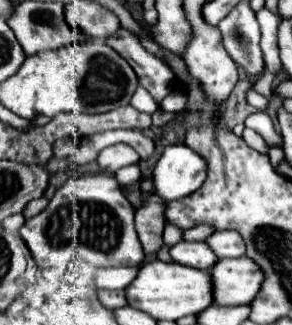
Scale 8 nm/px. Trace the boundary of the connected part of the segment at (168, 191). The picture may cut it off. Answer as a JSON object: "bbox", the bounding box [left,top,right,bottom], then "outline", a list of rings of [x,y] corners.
{"bbox":[153,146,205,200],"outline":[[[167,146],[153,170],[155,194],[165,200],[181,200],[205,182],[205,160],[189,146]]]}

